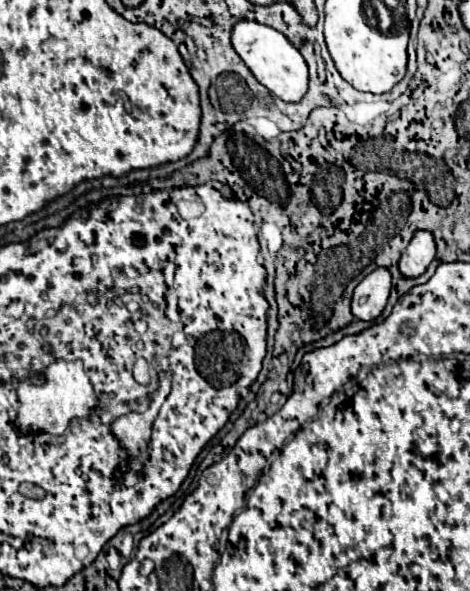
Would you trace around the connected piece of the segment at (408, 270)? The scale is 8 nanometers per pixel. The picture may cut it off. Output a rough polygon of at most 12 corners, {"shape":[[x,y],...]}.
{"shape":[[415,231],[401,253],[405,277],[419,277],[435,259],[435,239]]}

